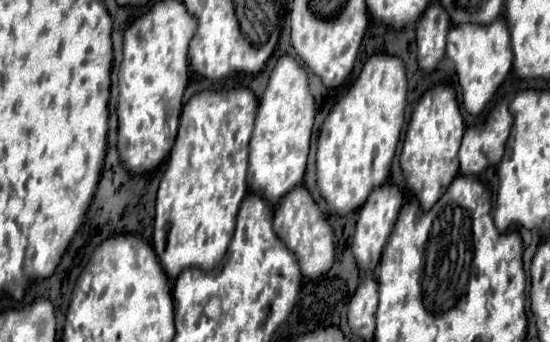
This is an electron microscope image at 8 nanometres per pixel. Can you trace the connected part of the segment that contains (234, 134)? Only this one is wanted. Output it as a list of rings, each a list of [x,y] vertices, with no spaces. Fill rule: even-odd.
[[[231,88],[231,90],[203,90],[199,94],[195,94],[185,106],[183,106],[183,114],[181,114],[181,124],[179,124],[179,134],[175,140],[175,146],[171,150],[171,156],[167,160],[167,168],[163,172],[161,178],[161,186],[157,192],[157,204],[155,204],[154,227],[152,247],[157,252],[157,258],[165,270],[165,276],[169,280],[175,280],[185,268],[201,268],[201,270],[213,270],[217,268],[217,264],[223,260],[225,256],[225,248],[229,246],[229,240],[233,238],[233,228],[235,228],[235,218],[241,206],[241,200],[247,194],[247,182],[245,182],[245,174],[247,174],[247,162],[249,162],[249,136],[253,132],[253,120],[257,116],[257,100],[253,96],[253,92],[249,88]]]

